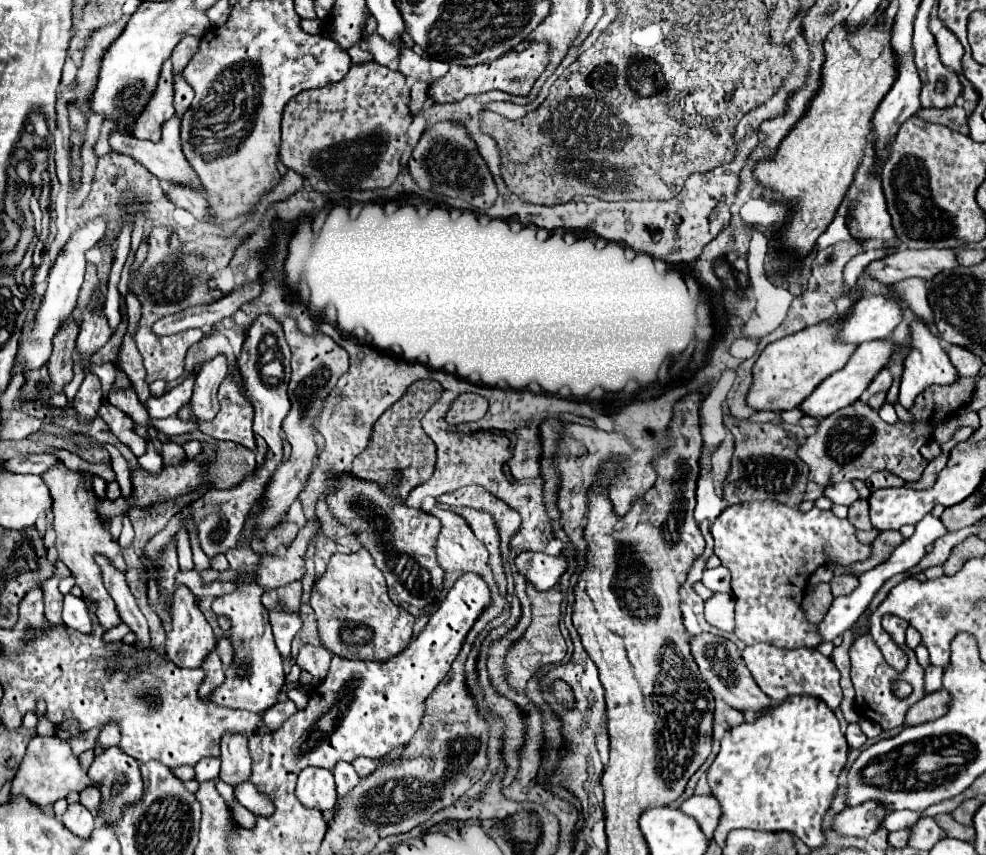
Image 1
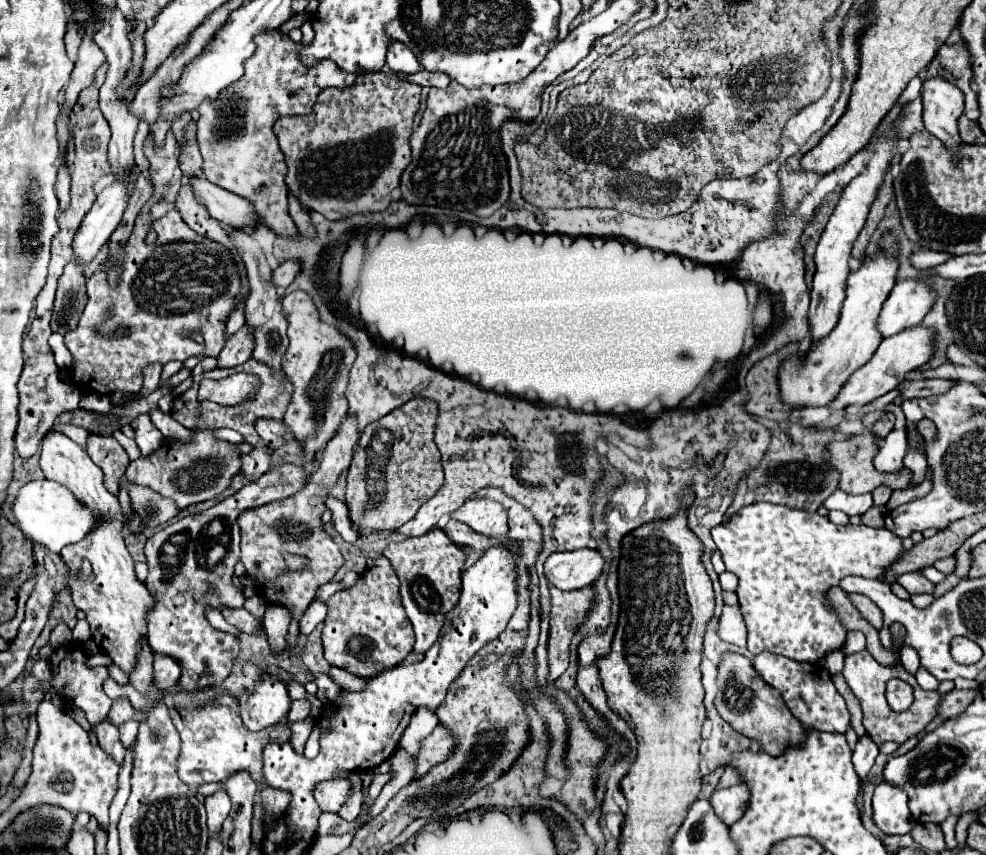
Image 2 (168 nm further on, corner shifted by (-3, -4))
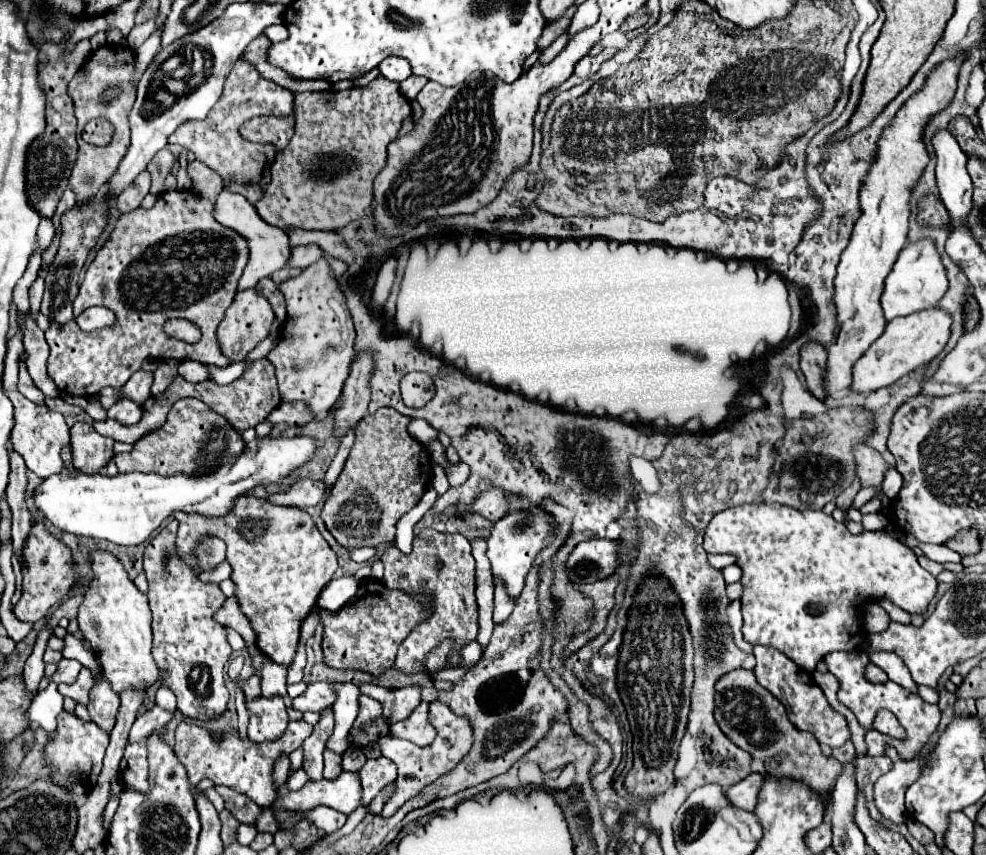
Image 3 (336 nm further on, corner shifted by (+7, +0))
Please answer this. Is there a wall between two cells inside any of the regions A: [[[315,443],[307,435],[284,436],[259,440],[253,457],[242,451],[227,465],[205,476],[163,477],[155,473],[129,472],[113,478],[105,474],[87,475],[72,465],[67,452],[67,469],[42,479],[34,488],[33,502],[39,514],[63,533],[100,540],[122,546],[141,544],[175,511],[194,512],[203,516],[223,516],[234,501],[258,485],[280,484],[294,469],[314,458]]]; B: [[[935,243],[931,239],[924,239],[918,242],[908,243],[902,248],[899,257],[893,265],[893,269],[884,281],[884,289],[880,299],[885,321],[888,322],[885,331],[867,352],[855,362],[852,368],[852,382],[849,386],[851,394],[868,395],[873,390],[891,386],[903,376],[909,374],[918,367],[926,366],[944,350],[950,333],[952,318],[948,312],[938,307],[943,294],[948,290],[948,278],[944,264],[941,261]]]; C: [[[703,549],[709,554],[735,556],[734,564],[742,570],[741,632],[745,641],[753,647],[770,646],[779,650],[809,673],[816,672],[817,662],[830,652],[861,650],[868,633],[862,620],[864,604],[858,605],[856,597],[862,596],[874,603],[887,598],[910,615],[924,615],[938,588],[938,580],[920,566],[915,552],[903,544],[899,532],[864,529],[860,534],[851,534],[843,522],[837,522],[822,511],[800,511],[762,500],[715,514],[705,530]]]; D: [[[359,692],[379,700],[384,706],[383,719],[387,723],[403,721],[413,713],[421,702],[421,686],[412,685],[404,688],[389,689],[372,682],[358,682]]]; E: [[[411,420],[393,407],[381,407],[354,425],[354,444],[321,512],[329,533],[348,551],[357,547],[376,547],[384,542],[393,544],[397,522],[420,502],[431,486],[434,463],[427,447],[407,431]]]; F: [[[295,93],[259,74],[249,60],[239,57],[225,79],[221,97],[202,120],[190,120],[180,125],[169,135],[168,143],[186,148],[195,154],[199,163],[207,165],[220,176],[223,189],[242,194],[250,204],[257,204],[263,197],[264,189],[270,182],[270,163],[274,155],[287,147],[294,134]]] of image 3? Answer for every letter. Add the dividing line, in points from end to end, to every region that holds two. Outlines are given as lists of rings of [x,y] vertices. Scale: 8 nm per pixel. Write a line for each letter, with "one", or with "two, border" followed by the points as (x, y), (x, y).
A: one
B: two, border (937, 307), (929, 307), (908, 315), (894, 317), (888, 323)
C: one
D: one
E: one
F: two, border (293, 116), (259, 114), (248, 119), (239, 129), (245, 138), (271, 143), (278, 150)

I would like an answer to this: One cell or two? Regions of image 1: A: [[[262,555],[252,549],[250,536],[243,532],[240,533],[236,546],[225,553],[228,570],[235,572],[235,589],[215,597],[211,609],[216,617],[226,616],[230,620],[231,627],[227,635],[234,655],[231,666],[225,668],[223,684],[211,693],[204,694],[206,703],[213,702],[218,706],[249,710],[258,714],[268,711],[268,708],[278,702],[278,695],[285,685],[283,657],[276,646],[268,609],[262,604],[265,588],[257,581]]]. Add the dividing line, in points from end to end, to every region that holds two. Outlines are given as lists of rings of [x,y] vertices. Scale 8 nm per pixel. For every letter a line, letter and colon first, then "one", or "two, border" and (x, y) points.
A: one

